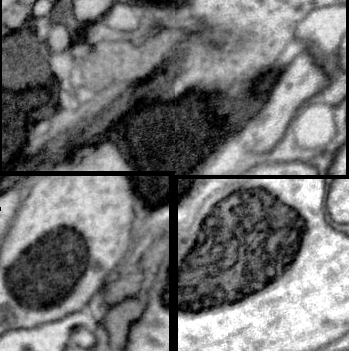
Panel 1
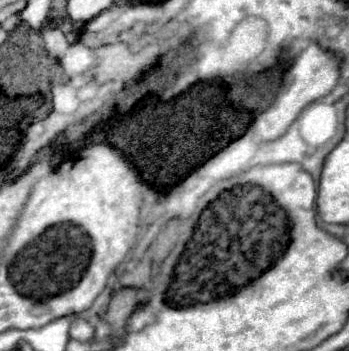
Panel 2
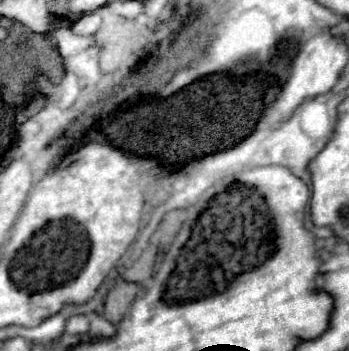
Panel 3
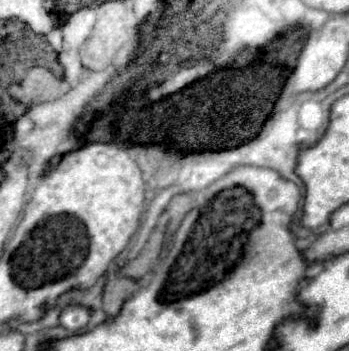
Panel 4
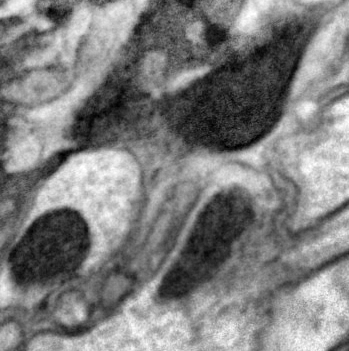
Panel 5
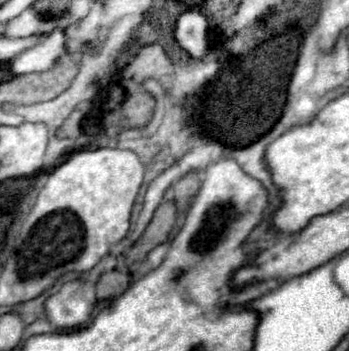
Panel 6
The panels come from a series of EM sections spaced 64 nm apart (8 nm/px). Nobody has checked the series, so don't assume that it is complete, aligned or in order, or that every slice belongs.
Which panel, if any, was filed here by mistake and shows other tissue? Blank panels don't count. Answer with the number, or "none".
none

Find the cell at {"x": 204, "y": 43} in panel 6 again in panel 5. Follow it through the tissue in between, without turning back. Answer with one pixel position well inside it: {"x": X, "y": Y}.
{"x": 195, "y": 30}

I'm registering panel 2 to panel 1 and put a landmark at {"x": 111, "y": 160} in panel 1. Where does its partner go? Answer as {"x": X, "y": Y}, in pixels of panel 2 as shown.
{"x": 110, "y": 165}

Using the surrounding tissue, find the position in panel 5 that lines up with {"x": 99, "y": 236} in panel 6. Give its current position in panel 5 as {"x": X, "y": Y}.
{"x": 99, "y": 234}

